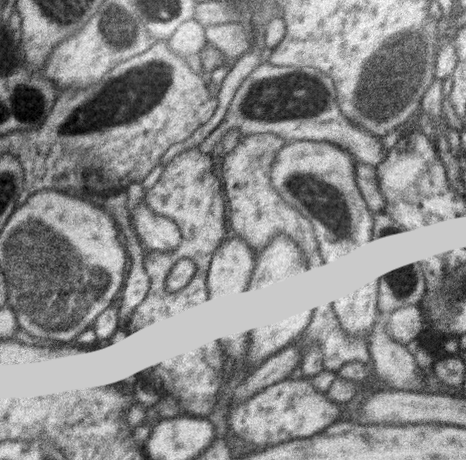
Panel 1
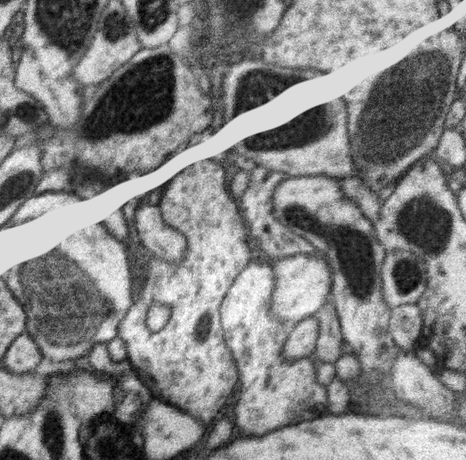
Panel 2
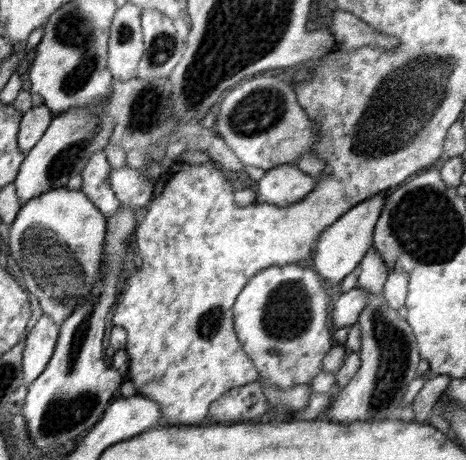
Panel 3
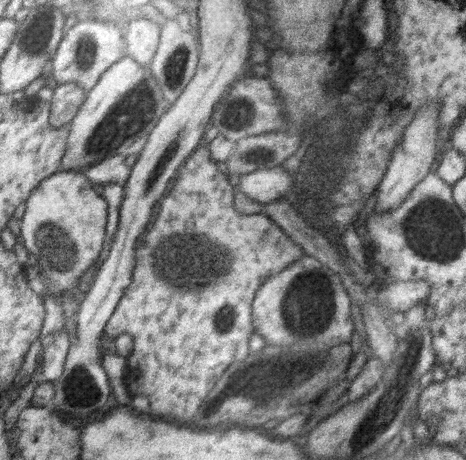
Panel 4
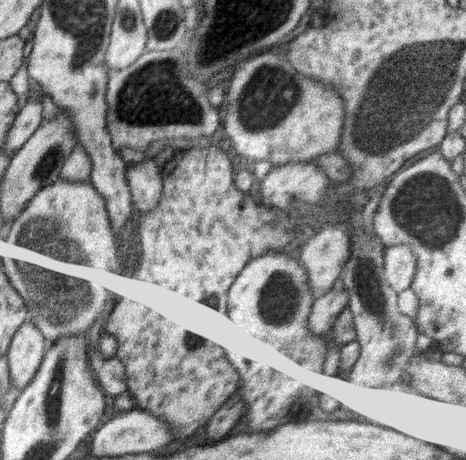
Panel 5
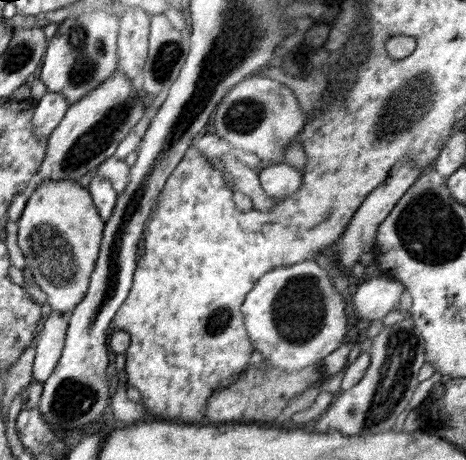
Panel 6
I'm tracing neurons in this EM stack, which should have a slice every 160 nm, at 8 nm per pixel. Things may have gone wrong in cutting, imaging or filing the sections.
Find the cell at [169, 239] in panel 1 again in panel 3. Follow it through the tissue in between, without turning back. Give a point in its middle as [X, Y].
[131, 187]

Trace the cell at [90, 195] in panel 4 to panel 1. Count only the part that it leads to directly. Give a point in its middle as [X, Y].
[64, 267]

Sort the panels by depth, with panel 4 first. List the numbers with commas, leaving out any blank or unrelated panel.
4, 6, 3, 5, 2, 1

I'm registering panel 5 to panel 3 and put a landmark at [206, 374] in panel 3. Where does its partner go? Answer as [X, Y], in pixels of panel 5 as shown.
[201, 389]

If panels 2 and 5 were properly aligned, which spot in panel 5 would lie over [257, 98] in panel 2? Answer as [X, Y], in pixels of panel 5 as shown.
[269, 95]

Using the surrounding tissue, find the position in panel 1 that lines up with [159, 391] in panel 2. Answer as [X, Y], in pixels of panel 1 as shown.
[155, 397]

